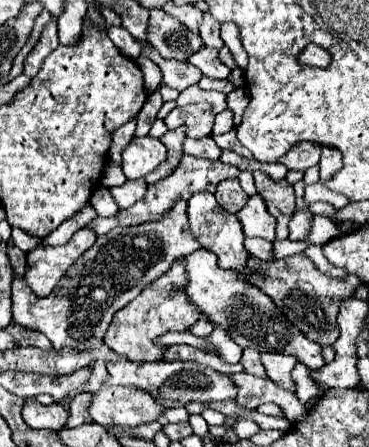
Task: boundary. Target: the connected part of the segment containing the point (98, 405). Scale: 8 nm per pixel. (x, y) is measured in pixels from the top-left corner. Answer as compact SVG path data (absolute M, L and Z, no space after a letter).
M101 387L93 395L89 415L95 423L109 425L127 425L137 427L141 423L155 421L165 407L157 403L145 391L133 391L133 387Z

